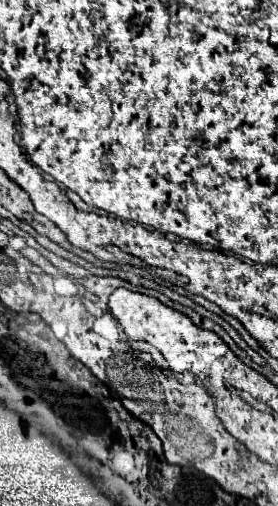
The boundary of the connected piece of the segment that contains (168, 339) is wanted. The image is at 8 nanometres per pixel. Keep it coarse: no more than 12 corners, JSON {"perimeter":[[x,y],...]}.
{"perimeter":[[122,287],[110,315],[172,371],[204,381],[204,357],[232,357],[216,333]]}

